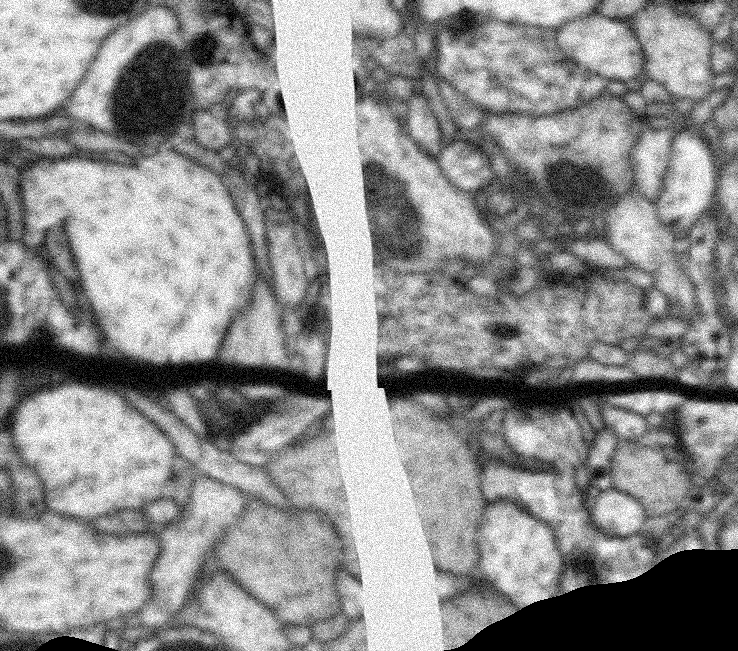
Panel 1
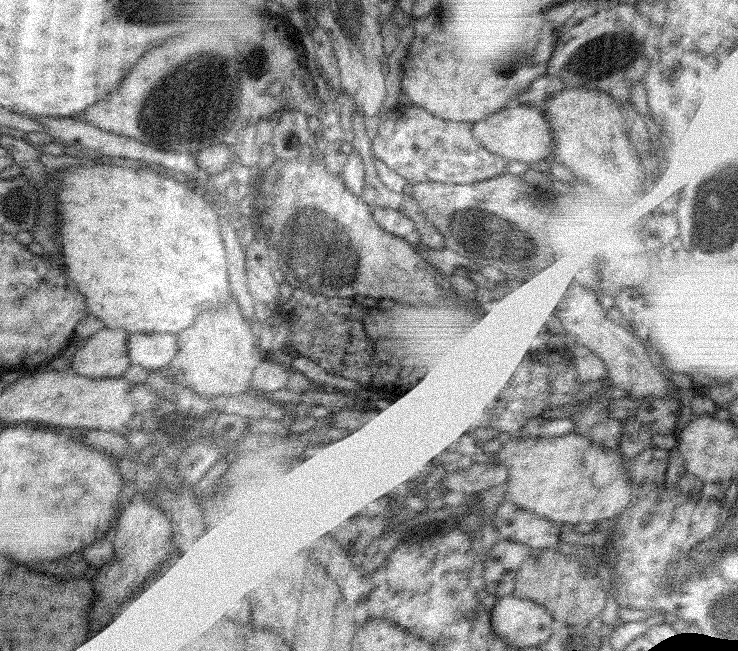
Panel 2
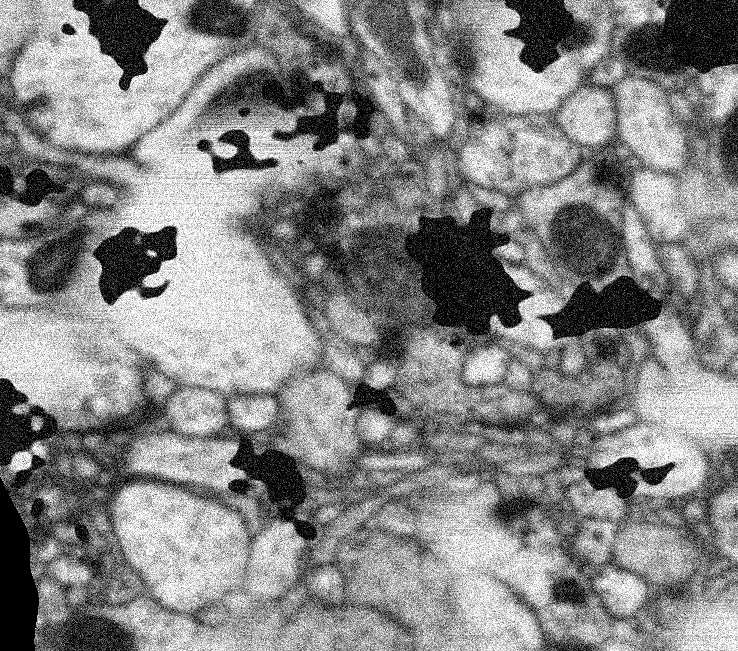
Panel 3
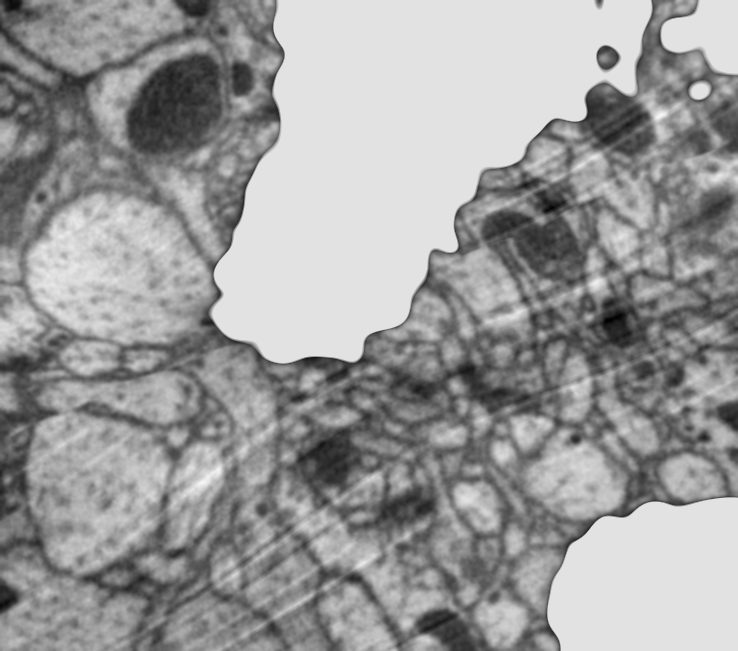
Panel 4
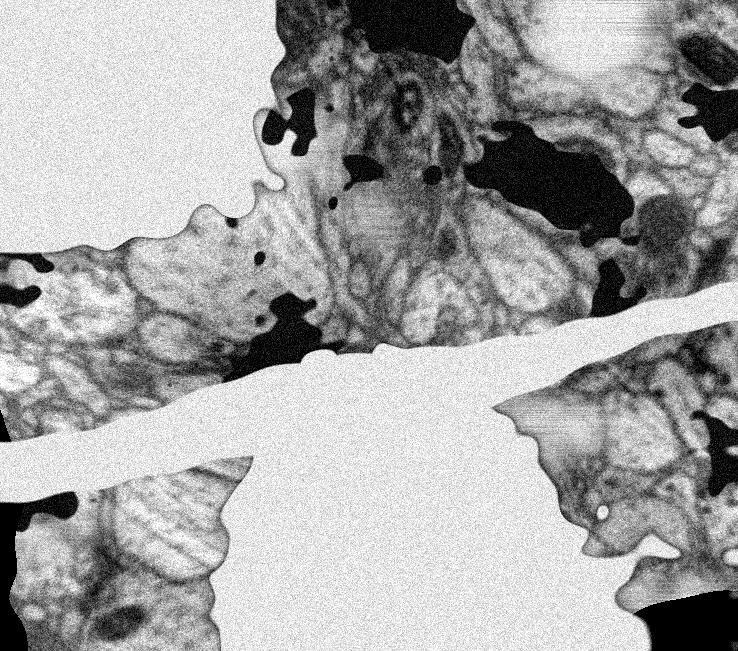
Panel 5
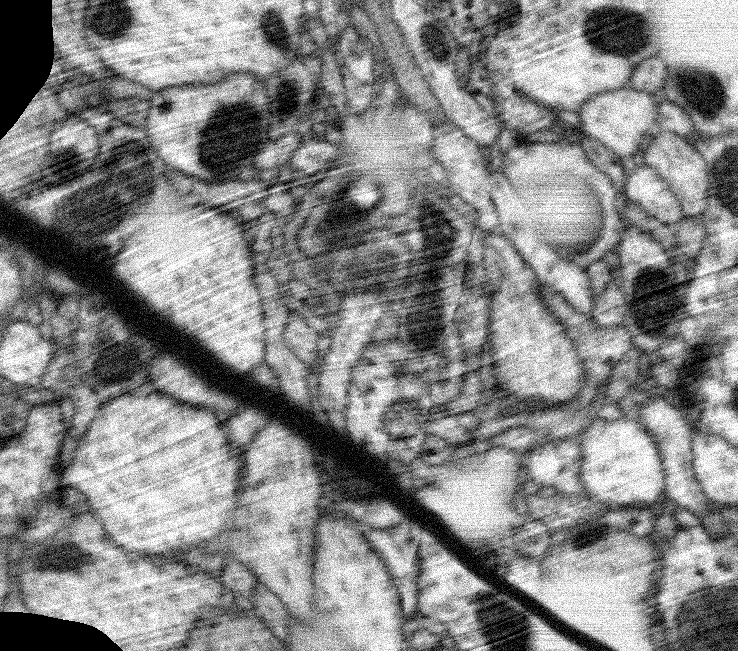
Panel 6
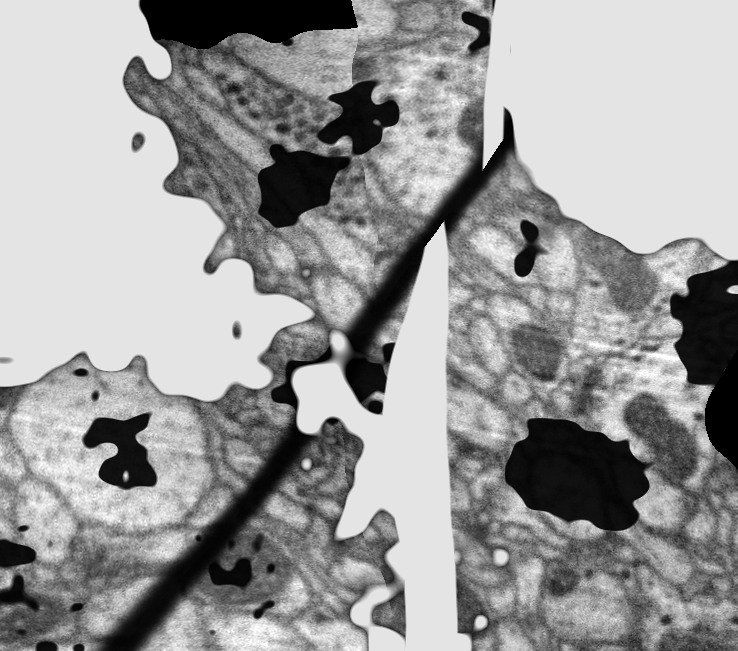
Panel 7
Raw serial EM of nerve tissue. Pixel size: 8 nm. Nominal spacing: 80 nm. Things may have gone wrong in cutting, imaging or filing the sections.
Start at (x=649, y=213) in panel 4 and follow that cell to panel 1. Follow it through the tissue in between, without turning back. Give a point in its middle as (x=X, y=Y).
(x=677, y=52)

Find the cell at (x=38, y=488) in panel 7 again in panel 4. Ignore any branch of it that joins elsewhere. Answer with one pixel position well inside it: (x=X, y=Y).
(x=87, y=358)

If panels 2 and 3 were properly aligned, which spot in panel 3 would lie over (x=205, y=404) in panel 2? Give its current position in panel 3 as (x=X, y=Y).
(x=315, y=462)

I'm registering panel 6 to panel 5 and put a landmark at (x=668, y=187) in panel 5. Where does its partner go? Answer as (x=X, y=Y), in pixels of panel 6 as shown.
(x=657, y=252)

